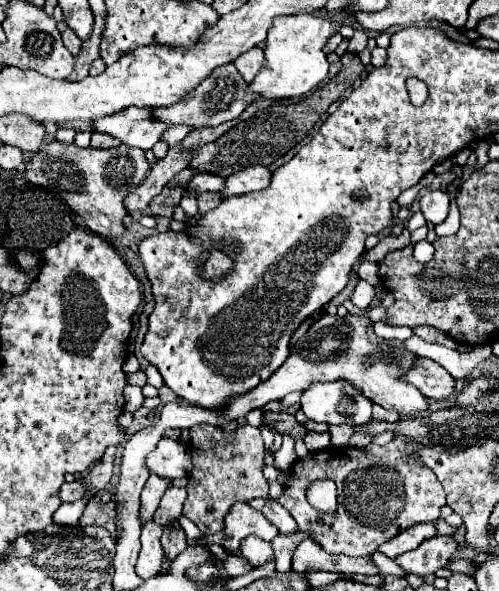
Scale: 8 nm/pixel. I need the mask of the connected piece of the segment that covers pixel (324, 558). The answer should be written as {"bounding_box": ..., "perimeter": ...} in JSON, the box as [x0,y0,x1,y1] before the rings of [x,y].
{"bounding_box":[291,538,379,574],"perimeter":[[[311,538],[303,540],[293,552],[291,570],[293,572],[325,570],[325,572],[341,572],[341,574],[377,574],[379,572],[371,556],[349,558],[341,554],[329,554]]]}

